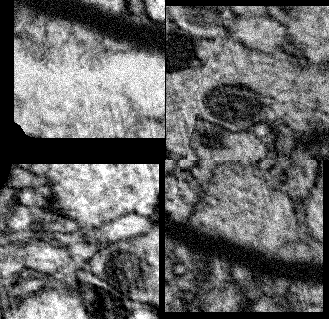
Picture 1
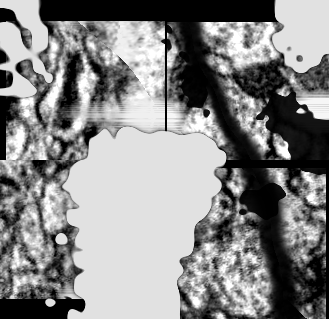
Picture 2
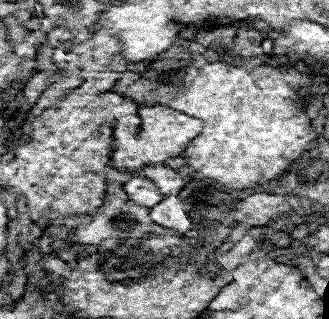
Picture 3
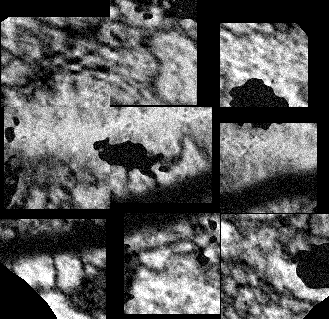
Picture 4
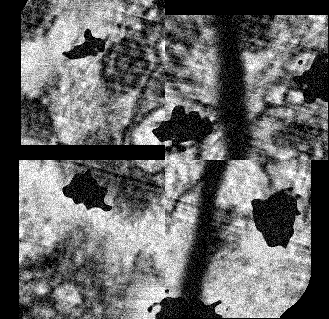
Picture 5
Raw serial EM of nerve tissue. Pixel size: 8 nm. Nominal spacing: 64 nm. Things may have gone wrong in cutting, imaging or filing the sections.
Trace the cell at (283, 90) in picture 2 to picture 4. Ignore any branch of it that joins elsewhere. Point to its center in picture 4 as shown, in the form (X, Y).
(71, 272)

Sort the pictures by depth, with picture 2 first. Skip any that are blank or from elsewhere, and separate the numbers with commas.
2, 1, 5, 3, 4

